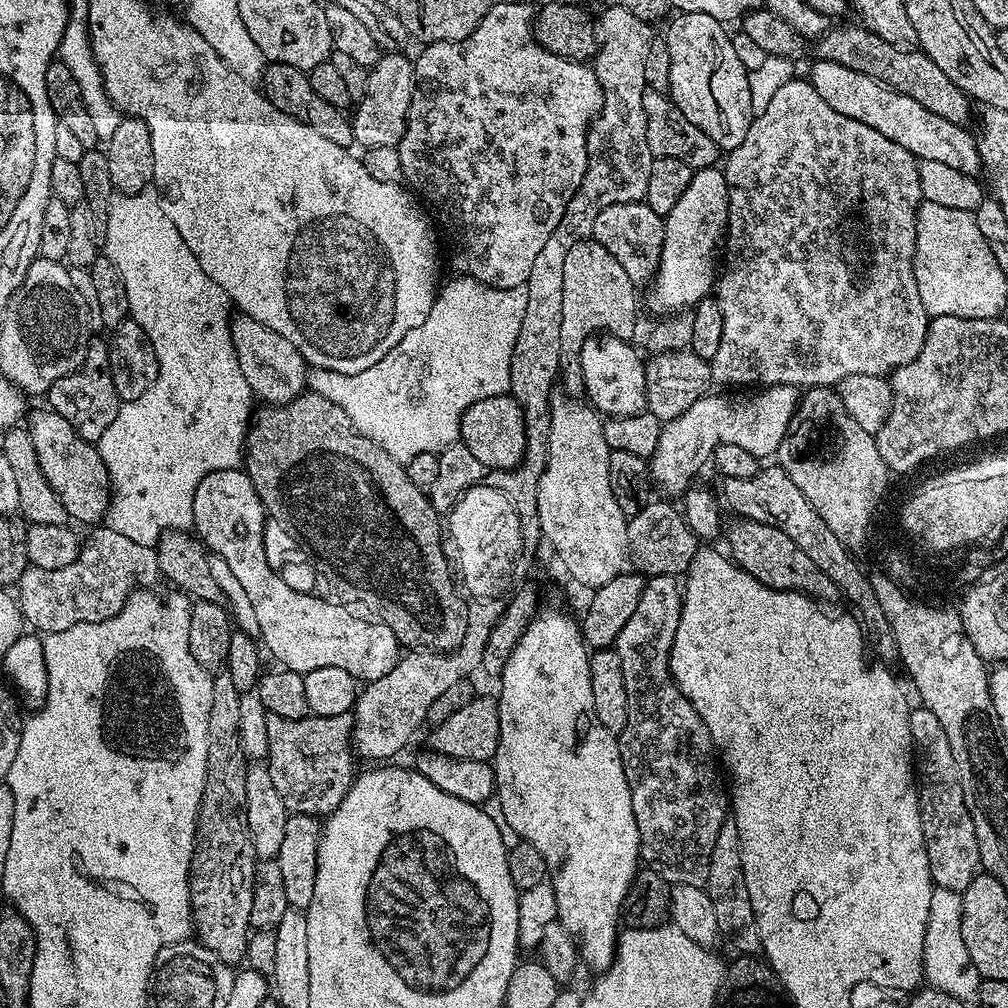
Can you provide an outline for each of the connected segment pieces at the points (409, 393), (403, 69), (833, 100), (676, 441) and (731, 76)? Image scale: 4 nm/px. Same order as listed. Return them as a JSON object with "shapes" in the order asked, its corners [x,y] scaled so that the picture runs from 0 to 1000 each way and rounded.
{"shapes":[[[[457,273],[434,289],[433,299],[423,312],[419,323],[411,323],[379,359],[371,359],[364,367],[355,371],[335,371],[331,367],[310,365],[306,371],[305,384],[319,391],[327,399],[343,407],[343,415],[360,433],[367,435],[387,454],[404,458],[415,454],[415,450],[437,449],[439,444],[456,437],[456,416],[470,399],[478,395],[499,393],[506,386],[506,363],[510,355],[510,339],[514,339],[514,327],[518,327],[518,315],[522,315],[523,285],[485,286]]],[[[382,51],[374,63],[367,68],[363,81],[363,97],[359,97],[352,104],[348,112],[349,132],[353,143],[358,148],[371,145],[387,145],[392,147],[396,143],[399,133],[405,128],[405,114],[407,113],[407,97],[411,97],[411,63],[404,60],[400,51]]],[[[811,59],[809,63],[804,81],[808,89],[815,93],[815,101],[819,101],[819,105],[827,105],[831,113],[839,113],[839,117],[847,117],[847,121],[867,125],[871,133],[879,133],[883,141],[891,141],[891,145],[903,149],[903,153],[912,160],[935,161],[935,165],[942,165],[942,169],[950,169],[959,175],[973,174],[972,145],[969,136],[965,132],[963,135],[957,124],[938,121],[938,117],[919,109],[915,101],[907,101],[907,97],[899,97],[899,93],[888,91],[851,69],[843,69],[822,60]]],[[[764,381],[751,384],[749,387],[742,387],[739,393],[721,393],[721,388],[714,387],[714,390],[703,391],[692,395],[685,407],[673,411],[673,415],[662,418],[655,425],[653,435],[653,446],[645,453],[645,463],[647,474],[652,485],[655,484],[665,491],[674,493],[680,489],[694,468],[694,456],[705,457],[711,444],[720,442],[733,442],[735,446],[740,446],[743,450],[748,450],[755,454],[769,453],[772,442],[776,435],[782,429],[784,419],[788,415],[790,405],[794,401],[795,390],[785,381]]],[[[675,12],[669,16],[662,21],[663,33],[657,36],[665,50],[663,91],[667,100],[716,149],[731,147],[740,137],[740,129],[744,129],[748,112],[744,105],[743,71],[728,50],[723,29],[704,18],[704,14]]]]}

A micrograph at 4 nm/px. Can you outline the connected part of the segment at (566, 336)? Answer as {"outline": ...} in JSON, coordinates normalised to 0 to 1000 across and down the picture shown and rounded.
{"outline":[[[571,239],[562,251],[562,261],[554,275],[558,284],[558,327],[556,328],[556,372],[559,388],[568,395],[580,392],[575,352],[578,340],[592,331],[626,338],[631,329],[631,290],[633,284],[621,272],[617,260],[593,239]]]}

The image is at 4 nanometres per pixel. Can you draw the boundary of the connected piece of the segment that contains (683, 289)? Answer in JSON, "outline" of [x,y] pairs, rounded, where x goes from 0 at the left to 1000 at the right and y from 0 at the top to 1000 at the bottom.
{"outline":[[[710,165],[689,168],[685,185],[681,185],[677,196],[673,196],[669,208],[665,208],[665,212],[659,215],[659,242],[655,246],[655,262],[642,287],[645,309],[657,310],[653,312],[676,310],[684,304],[689,304],[695,296],[707,289],[712,278],[712,251],[721,229],[722,182],[717,170]]]}

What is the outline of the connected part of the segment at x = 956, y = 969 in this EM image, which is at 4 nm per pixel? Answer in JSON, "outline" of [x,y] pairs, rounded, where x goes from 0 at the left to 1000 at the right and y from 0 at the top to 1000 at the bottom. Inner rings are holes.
{"outline":[[[926,880],[923,891],[923,907],[919,915],[917,932],[917,972],[926,980],[957,994],[967,993],[972,981],[972,967],[962,954],[958,935],[954,935],[954,888],[946,883]]]}

